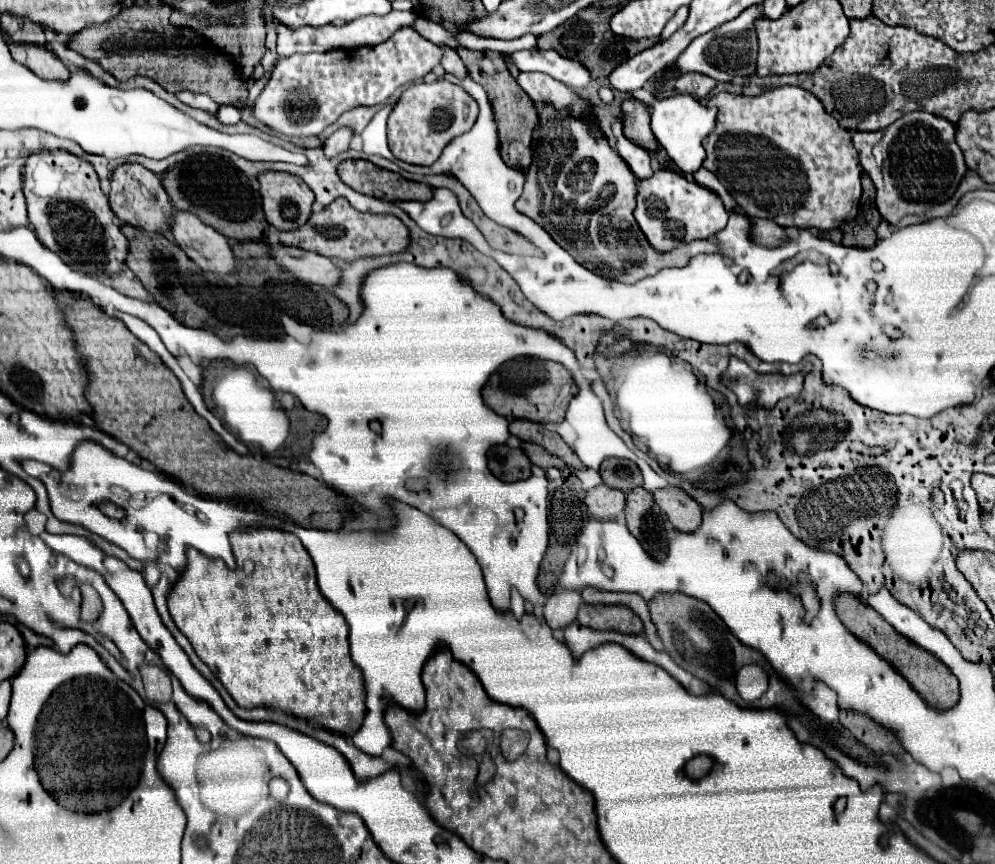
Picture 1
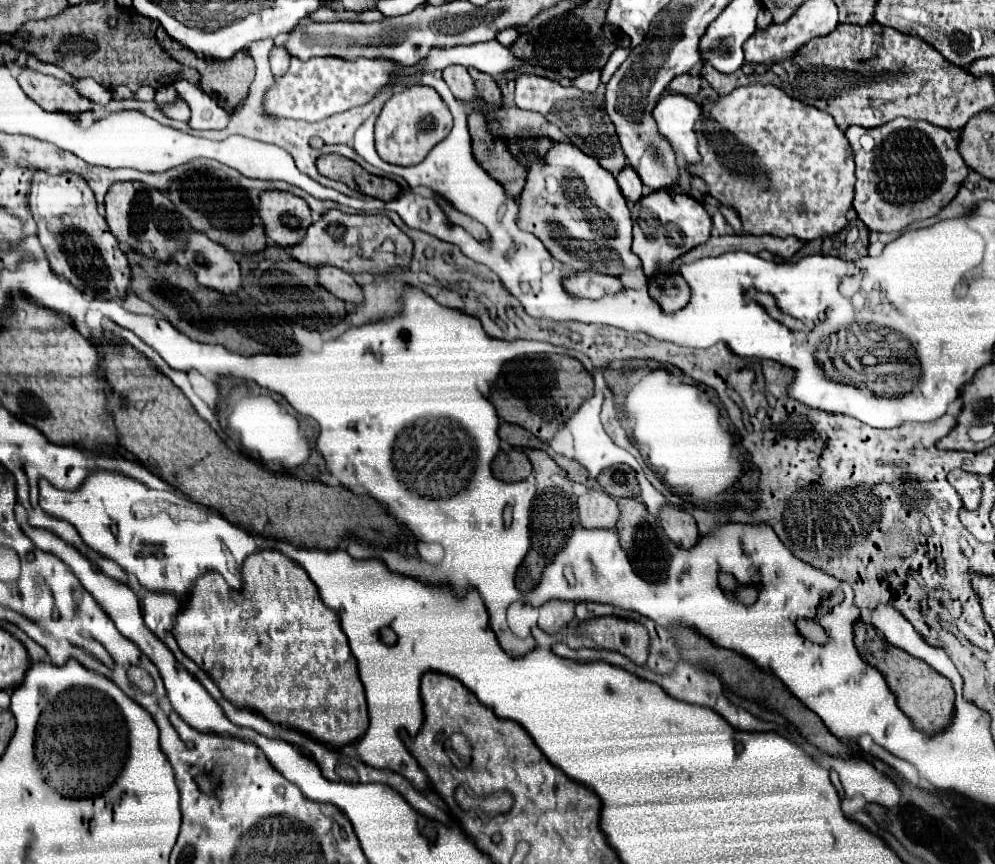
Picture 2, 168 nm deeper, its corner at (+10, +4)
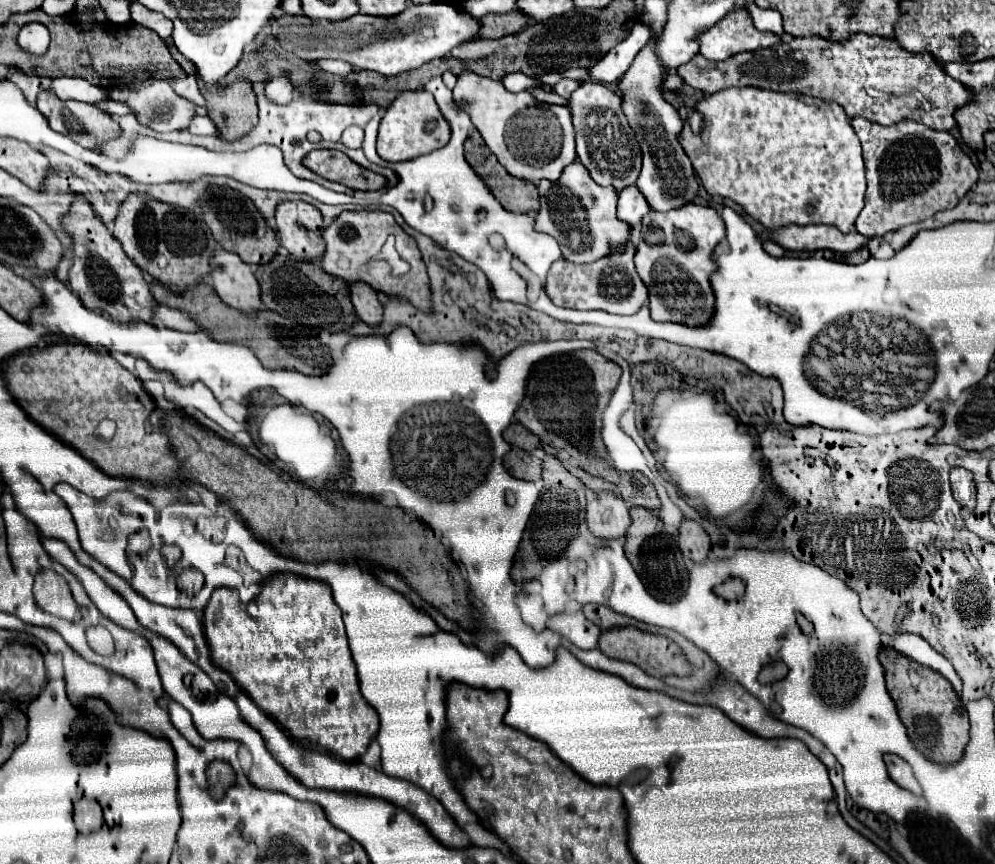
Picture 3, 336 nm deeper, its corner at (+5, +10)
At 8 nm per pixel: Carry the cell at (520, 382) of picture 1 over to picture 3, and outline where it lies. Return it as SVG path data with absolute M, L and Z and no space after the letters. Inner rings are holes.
M577 350L571 354L559 354L551 356L549 360L541 360L531 370L525 398L517 408L515 420L557 450L573 446L579 452L593 454L593 458L597 458L599 462L599 476L607 482L617 484L617 470L613 468L607 450L601 444L599 430L601 412L605 410L611 392L619 382L619 376L621 368L595 350Z

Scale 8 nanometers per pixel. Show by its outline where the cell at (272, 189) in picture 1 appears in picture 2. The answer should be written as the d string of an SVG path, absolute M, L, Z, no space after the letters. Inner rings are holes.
M262 192L260 218L266 236L282 248L300 244L306 236L306 228L312 224L308 204L290 192Z

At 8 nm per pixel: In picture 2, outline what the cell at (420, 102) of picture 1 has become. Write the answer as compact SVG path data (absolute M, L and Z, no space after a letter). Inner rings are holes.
M410 86L394 94L382 108L376 120L376 152L378 156L396 166L414 166L426 158L426 154L442 142L452 128L452 114L434 88Z

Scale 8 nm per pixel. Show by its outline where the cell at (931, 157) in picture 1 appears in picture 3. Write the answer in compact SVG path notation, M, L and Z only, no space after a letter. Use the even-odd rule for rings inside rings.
M861 116L853 118L851 126L861 140L867 174L865 208L855 222L863 236L885 236L901 226L923 222L935 212L949 210L977 182L975 164L949 132L929 130L913 120L881 126Z

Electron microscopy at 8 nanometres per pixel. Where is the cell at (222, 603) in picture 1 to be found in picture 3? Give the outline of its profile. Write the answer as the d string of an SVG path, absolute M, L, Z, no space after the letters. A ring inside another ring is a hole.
M277 572L273 576L269 576L265 582L263 582L263 590L259 594L259 602L267 602L267 622L265 626L261 624L261 620L253 618L247 610L247 604L243 602L241 606L241 600L239 600L239 594L237 590L231 590L231 588L215 588L213 594L211 594L211 600L207 602L205 610L203 610L203 630L205 630L205 640L209 642L209 650L211 650L211 658L213 658L213 664L225 672L231 674L231 678L237 682L237 686L241 686L241 690L245 690L249 694L249 698L253 698L253 702L257 702L257 706L261 710L265 710L265 714L273 716L285 730L289 730L295 738L307 738L319 746L323 746L325 750L329 750L331 754L337 754L339 758L343 760L355 760L359 758L369 742L375 738L377 730L379 730L379 716L377 712L373 710L373 706L369 706L365 702L365 698L361 696L359 692L359 678L357 678L357 668L355 668L355 662L353 662L353 656L351 656L351 650L347 646L347 636L345 636L345 628L343 628L343 620L341 620L341 608L333 602L333 594L329 590L329 586L321 580L313 580L313 578L307 578L307 576L297 576L297 574L291 574L291 572Z

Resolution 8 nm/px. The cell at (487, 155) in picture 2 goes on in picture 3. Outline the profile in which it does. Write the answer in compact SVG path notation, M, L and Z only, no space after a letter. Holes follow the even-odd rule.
M477 130L471 132L471 136L465 142L465 158L473 166L473 170L487 182L495 198L511 212L529 212L537 210L537 188L531 182L513 178L495 158L495 154L489 152L485 146L481 134Z

